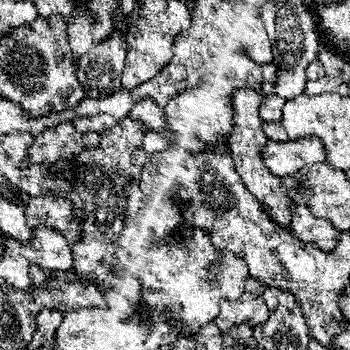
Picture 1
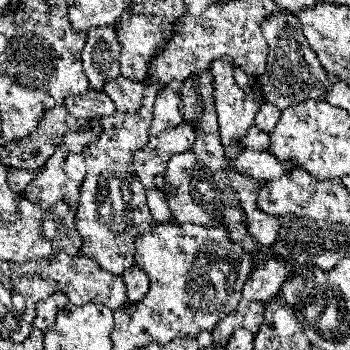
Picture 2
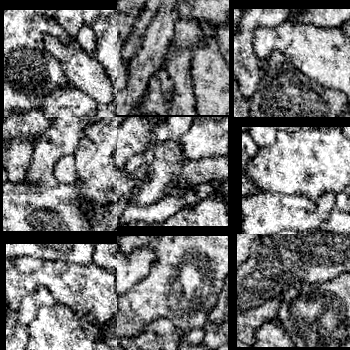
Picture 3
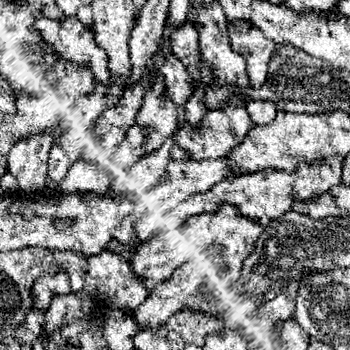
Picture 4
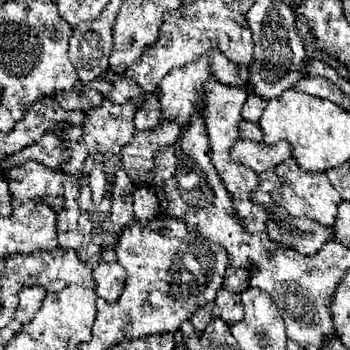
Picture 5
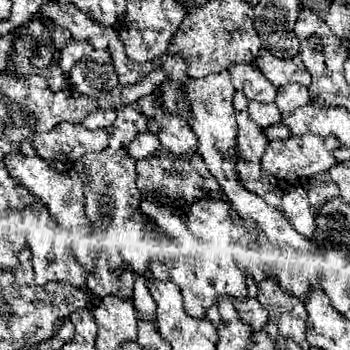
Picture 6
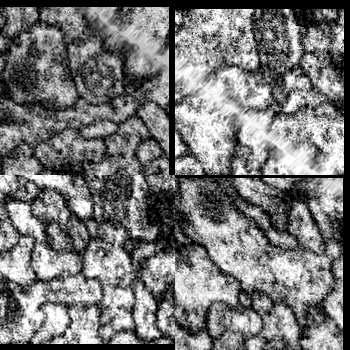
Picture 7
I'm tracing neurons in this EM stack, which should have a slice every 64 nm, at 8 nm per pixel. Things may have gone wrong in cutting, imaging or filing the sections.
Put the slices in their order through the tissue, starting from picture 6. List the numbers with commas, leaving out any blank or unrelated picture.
6, 7, 1, 5, 2, 3, 4

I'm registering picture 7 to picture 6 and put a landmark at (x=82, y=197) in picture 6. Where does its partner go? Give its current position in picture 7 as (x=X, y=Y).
(x=90, y=194)

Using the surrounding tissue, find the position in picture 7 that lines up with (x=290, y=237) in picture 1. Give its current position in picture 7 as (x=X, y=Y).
(x=283, y=249)

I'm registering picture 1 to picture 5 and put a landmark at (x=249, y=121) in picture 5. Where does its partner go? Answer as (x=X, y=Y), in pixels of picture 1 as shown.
(x=267, y=123)

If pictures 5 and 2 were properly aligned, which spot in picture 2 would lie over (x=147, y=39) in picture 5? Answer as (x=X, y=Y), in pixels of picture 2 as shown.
(x=160, y=50)

